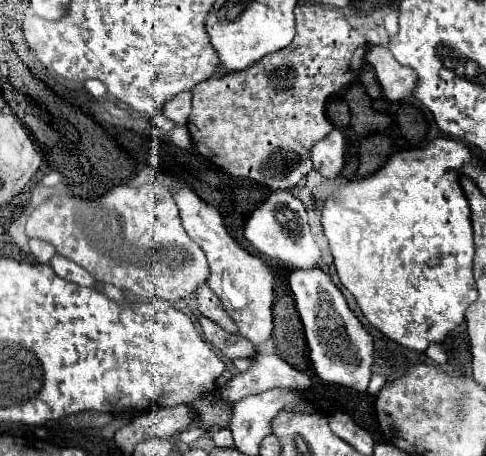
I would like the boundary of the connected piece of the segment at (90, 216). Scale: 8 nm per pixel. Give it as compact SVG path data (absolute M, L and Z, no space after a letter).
M159 181L141 187L117 185L101 199L75 199L57 195L49 197L29 217L27 235L49 241L57 253L81 265L97 281L113 283L122 290L128 301L143 301L151 297L159 297L163 301L179 301L193 295L195 289L209 277L205 253L185 233L175 199L171 191Z

